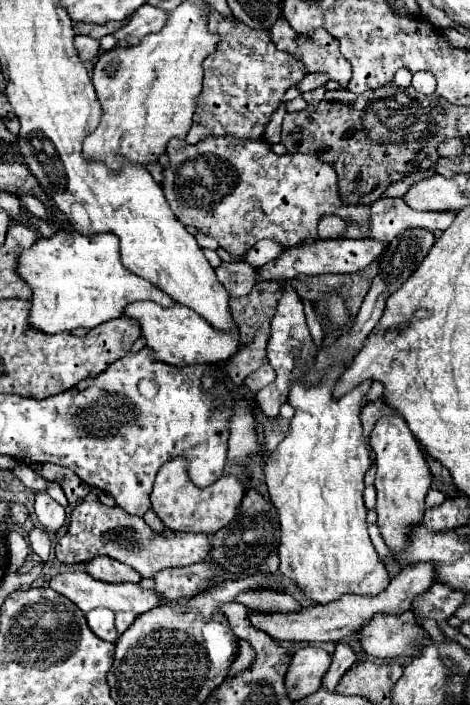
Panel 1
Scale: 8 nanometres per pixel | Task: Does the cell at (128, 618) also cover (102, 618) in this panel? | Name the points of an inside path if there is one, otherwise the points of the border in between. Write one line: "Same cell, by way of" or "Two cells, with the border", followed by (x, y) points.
Two cells, with the border (115, 613), (114, 624), (117, 630), (118, 637)

